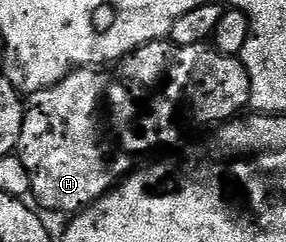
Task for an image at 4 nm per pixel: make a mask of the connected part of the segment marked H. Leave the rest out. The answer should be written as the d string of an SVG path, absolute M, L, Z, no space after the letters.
M169 39L154 40L119 60L113 71L76 68L56 82L56 86L29 93L16 154L32 178L30 196L33 199L38 199L50 212L77 214L108 194L140 162L158 154L153 152L180 143L197 128L210 130L235 119L249 102L250 75L239 57L219 52L209 43L180 46L171 44Z

